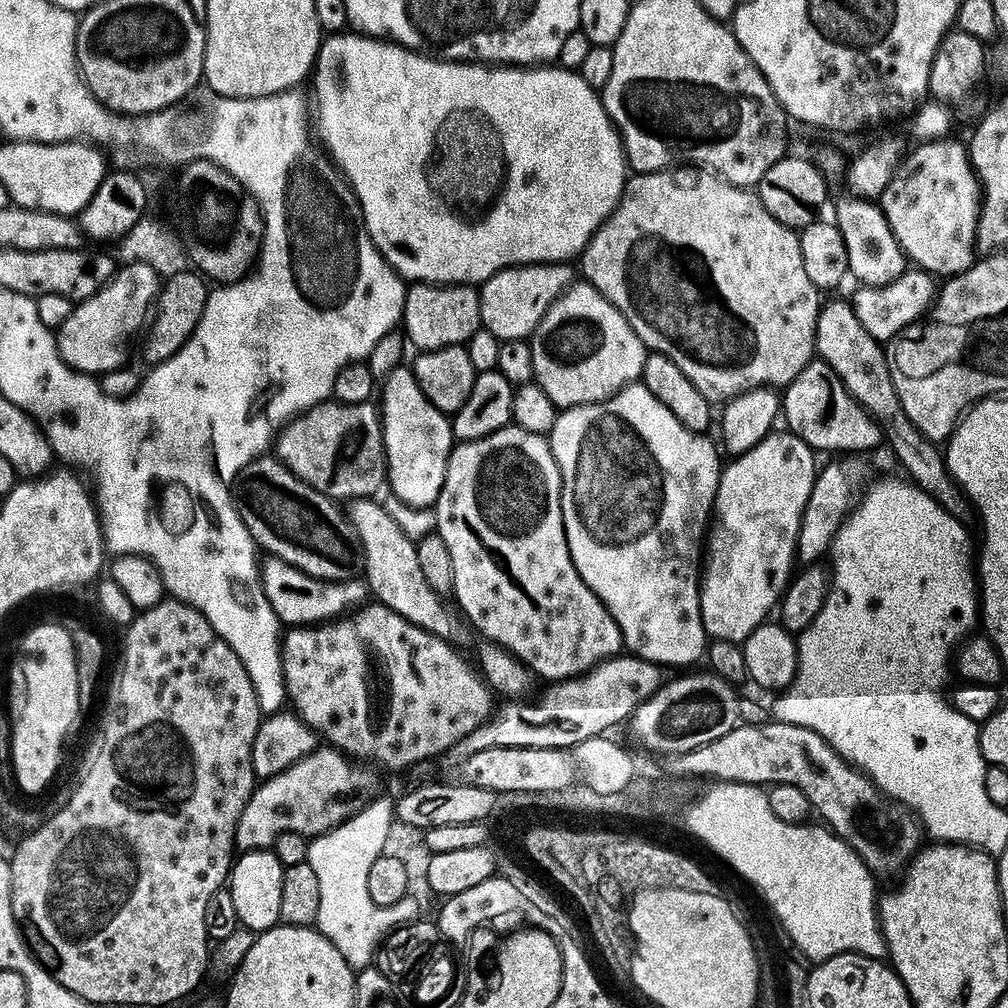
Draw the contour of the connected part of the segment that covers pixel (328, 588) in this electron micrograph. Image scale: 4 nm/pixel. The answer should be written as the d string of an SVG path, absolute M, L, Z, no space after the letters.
M275 558L263 561L260 581L264 583L264 594L274 614L284 626L319 626L341 619L345 614L359 609L370 596L363 579L353 578L343 582L316 580L302 570Z

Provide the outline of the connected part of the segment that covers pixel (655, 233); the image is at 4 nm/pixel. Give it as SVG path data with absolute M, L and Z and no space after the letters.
M665 170L662 172L645 172L636 174L628 181L628 185L624 187L624 197L620 199L620 205L614 210L614 214L602 225L594 234L592 241L588 243L588 249L582 253L582 261L584 260L584 272L582 268L582 276L587 283L595 286L600 293L607 298L612 305L618 309L626 318L626 322L630 322L630 326L638 334L638 338L642 338L644 347L649 353L665 355L666 358L674 362L678 369L682 370L686 378L694 384L694 386L705 396L709 403L713 406L723 406L729 400L737 400L742 394L754 391L755 388L770 388L773 390L787 390L794 382L794 378L798 378L798 374L802 374L802 370L806 370L806 366L810 366L812 361L817 359L816 335L818 334L818 322L820 321L820 310L822 307L821 289L814 286L814 282L810 282L810 278L806 274L806 265L802 262L802 246L800 245L800 232L794 228L782 226L782 222L778 222L778 218L774 218L774 214L770 214L770 210L766 210L766 206L762 206L759 195L755 191L747 188L739 188L734 186L728 180L721 180L719 176L708 170Z

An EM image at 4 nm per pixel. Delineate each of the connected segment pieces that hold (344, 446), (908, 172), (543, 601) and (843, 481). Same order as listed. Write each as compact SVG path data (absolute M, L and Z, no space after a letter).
M336 400L325 401L287 425L277 437L274 450L280 463L295 476L337 502L375 498L388 479L388 455L384 453L384 421L379 407L369 402L346 405Z
M945 138L938 141L927 141L921 143L918 146L920 147L918 150L914 151L913 149L904 159L896 176L891 184L889 184L886 191L883 192L878 202L883 212L886 214L887 220L890 222L892 233L898 238L898 242L902 246L905 255L911 261L913 259L917 263L915 265L919 269L922 269L932 276L944 276L943 278L960 276L962 273L968 272L976 263L976 257L974 257L974 254L977 255L978 252L980 214L983 208L983 188L980 185L980 180L976 176L976 172L973 170L969 149L965 143L962 145L958 141L952 139L953 138Z
M509 426L490 434L490 438L457 443L453 447L452 457L446 470L444 489L434 511L437 516L436 532L442 542L446 544L453 563L454 599L456 598L460 603L459 611L461 613L464 611L468 615L467 623L469 625L472 623L481 632L481 637L485 641L491 641L498 647L504 648L512 656L516 656L539 679L541 676L544 682L573 680L574 677L584 675L591 668L597 668L599 664L606 660L612 660L625 651L622 630L618 626L618 622L614 622L610 610L606 610L606 606L600 601L598 594L594 594L594 590L590 590L590 586L586 586L586 582L582 582L582 574L578 574L578 566L574 566L574 558L570 554L566 526L562 518L562 474L558 470L558 462L552 453L552 445L545 437L530 434L515 426Z
M844 458L841 464L832 464L828 469L821 471L816 477L816 485L810 494L810 502L806 506L806 510L802 514L802 530L798 534L798 546L796 547L796 558L801 565L812 566L820 559L829 555L832 542L838 530L842 527L845 520L856 511L858 501L861 499L862 493L865 491L864 476L860 473L860 468L856 464L851 464L851 459Z

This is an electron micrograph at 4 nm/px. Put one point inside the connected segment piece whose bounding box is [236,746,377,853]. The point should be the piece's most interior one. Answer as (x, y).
(319, 793)

